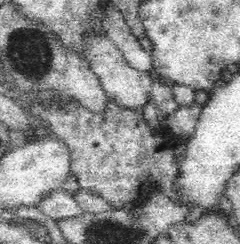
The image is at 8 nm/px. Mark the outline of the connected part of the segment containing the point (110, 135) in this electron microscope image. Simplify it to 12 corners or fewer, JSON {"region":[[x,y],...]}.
{"region":[[109,100],[62,116],[79,186],[112,208],[156,188],[175,202],[181,157],[144,114]]}

